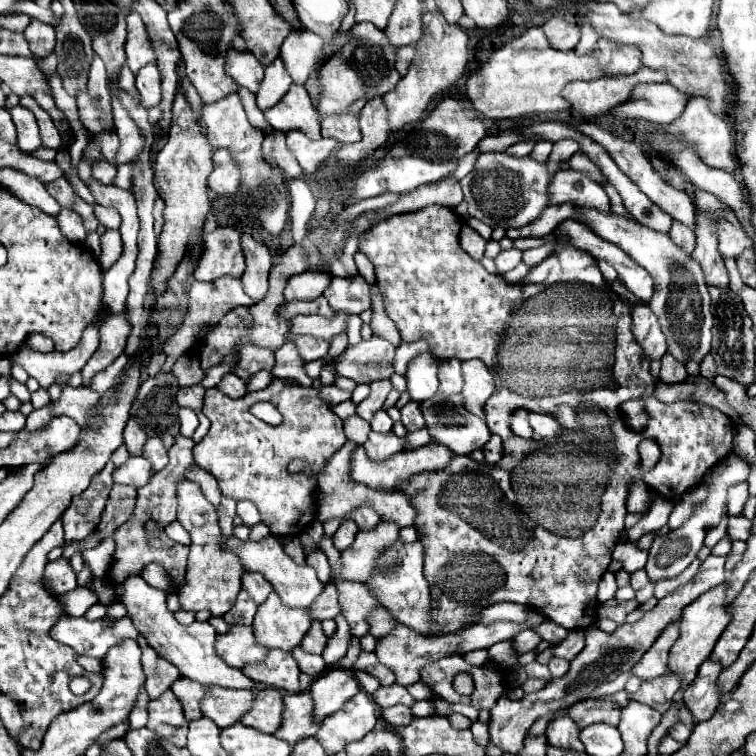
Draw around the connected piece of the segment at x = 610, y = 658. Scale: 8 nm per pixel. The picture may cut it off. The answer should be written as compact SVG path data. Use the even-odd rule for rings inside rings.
M710 555L700 565L696 577L688 585L684 585L684 587L676 589L676 593L670 593L668 597L660 599L660 603L654 609L650 609L640 621L636 621L632 625L628 625L628 623L620 625L612 635L606 635L604 631L600 631L596 627L586 629L586 647L570 661L570 669L564 677L550 679L546 683L546 687L542 687L536 693L524 695L520 701L510 701L508 695L502 693L496 701L496 705L490 709L488 731L490 731L492 743L500 745L508 753L518 753L524 745L528 727L536 719L540 719L546 713L556 713L560 709L566 709L566 707L574 705L576 701L582 701L586 697L586 693L594 691L598 685L616 679L618 673L628 671L634 665L634 661L640 661L640 657L648 651L648 645L652 645L652 641L656 641L656 633L660 633L660 629L664 629L664 625L668 625L668 621L672 621L672 617L680 617L680 613L686 605L690 605L694 599L698 599L708 589L726 581L724 561L726 561L724 557Z

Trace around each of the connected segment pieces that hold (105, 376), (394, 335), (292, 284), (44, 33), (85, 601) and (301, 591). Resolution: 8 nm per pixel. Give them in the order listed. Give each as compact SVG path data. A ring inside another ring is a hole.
M122 353L122 355L120 355L120 357L110 365L110 367L106 367L104 371L100 371L100 373L94 375L90 387L96 387L100 393L112 389L112 387L116 385L116 381L120 381L122 371L126 369L126 363L128 363L128 355Z
M378 283L372 285L372 321L370 321L370 327L372 327L374 335L384 337L384 339L388 339L390 343L398 343L398 341L400 341L398 329L396 329L396 325L392 323L392 319L388 317L386 309L384 309Z
M304 271L304 273L292 275L288 279L286 289L284 289L284 297L286 297L286 301L294 301L294 299L312 301L312 299L322 295L322 291L326 289L328 283L330 283L330 275L328 273Z
M32 19L24 31L24 37L30 45L30 51L40 53L40 57L46 57L48 53L54 51L54 45L56 45L54 35L56 35L56 29L52 25L36 21L36 19Z
M76 587L72 593L64 593L58 599L64 603L66 613L72 617L84 615L96 603L96 595L88 593L86 587Z
M268 535L264 537L262 541L240 541L236 537L230 537L224 541L226 547L234 549L240 559L242 559L242 565L244 569L256 569L260 573L264 573L264 577L268 577L268 581L272 583L274 591L280 595L280 599L284 601L284 605L296 605L296 607L310 607L316 597L324 591L324 583L318 579L316 571L310 567L310 565L296 565L292 557L286 555L284 547L280 545L280 541L274 537L274 535Z

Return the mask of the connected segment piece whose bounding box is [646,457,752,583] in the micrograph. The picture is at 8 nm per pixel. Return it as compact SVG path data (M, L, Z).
M728 457L728 463L724 465L720 477L718 477L716 481L712 481L712 483L706 483L706 487L708 487L708 497L706 497L704 503L700 503L700 505L694 509L692 517L690 517L680 529L670 531L668 535L654 539L654 543L652 543L650 551L648 551L648 563L646 563L646 573L648 573L648 577L650 577L652 583L658 583L658 581L662 581L662 579L670 579L670 577L682 573L682 571L696 559L700 547L704 545L706 531L712 529L712 527L716 527L716 525L722 521L724 513L726 513L728 487L746 481L748 475L750 475L750 467L752 467L752 463L748 463L748 461L740 461L740 459L730 459L730 457Z

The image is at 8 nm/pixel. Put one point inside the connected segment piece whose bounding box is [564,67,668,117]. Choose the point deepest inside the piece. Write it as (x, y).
(593, 98)

